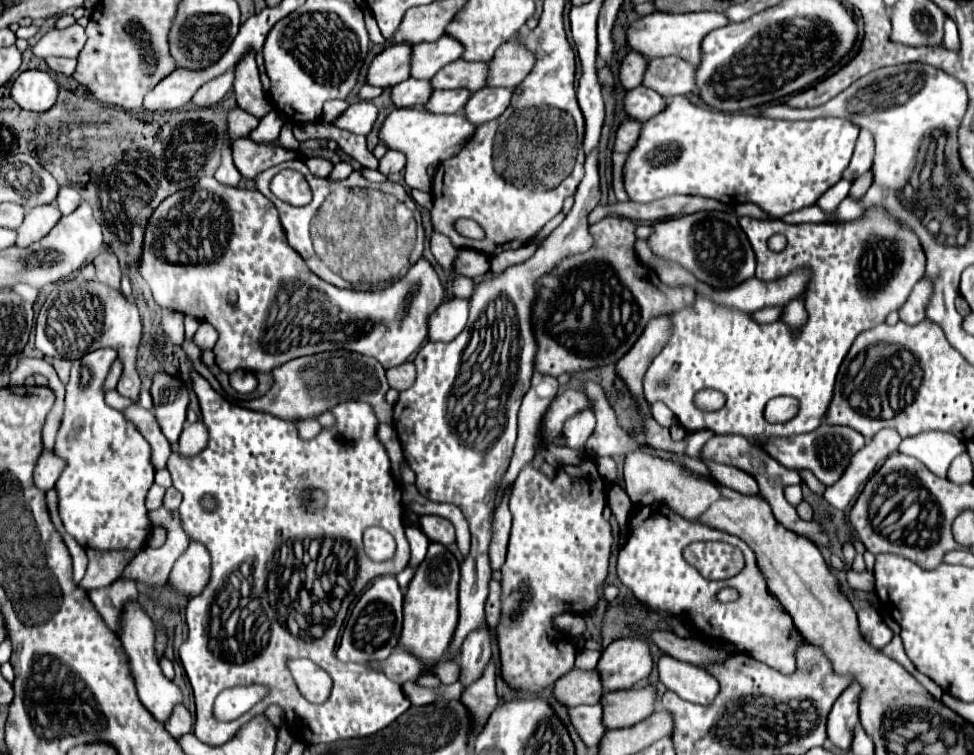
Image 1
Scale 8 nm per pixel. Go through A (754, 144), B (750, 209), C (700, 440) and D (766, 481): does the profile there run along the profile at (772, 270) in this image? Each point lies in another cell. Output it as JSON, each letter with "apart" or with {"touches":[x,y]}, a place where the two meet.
{"A":{"touches":[775,219]},"B":{"touches":[753,217]},"C":{"touches":[703,429]},"D":{"touches":[741,436]}}

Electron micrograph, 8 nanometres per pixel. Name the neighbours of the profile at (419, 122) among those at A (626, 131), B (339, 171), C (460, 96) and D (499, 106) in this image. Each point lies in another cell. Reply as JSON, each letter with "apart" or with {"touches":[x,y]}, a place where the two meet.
{"A":"apart","B":"apart","C":{"touches":[441,113]},"D":{"touches":[469,119]}}

